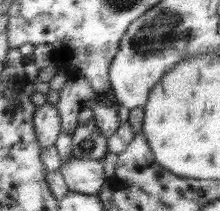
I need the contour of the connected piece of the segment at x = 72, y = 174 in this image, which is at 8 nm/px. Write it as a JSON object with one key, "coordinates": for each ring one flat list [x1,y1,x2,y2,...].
{"coordinates":[[70,157,59,166,71,192,98,195,104,181,102,160]]}

